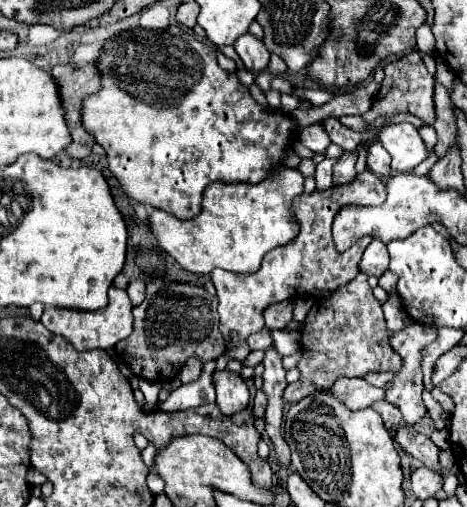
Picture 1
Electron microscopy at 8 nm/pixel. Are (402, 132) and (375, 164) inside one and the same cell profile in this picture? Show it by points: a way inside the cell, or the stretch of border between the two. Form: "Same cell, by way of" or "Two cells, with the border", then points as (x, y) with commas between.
Two cells, with the border (376, 138), (381, 142), (381, 145), (383, 145), (383, 147), (387, 150), (387, 153), (391, 156), (392, 161), (390, 166), (393, 173)

